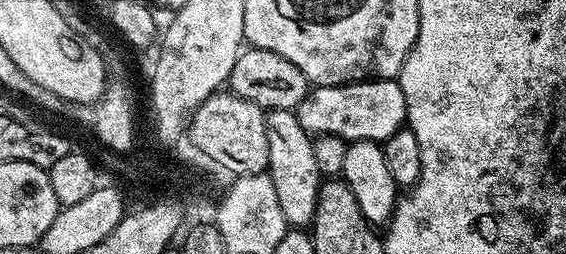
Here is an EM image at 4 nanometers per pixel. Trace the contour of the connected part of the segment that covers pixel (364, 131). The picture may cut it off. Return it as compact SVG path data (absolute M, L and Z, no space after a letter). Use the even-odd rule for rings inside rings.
M369 79L339 87L315 87L299 102L299 124L308 135L336 135L348 141L375 142L393 137L407 121L405 93L395 79Z

